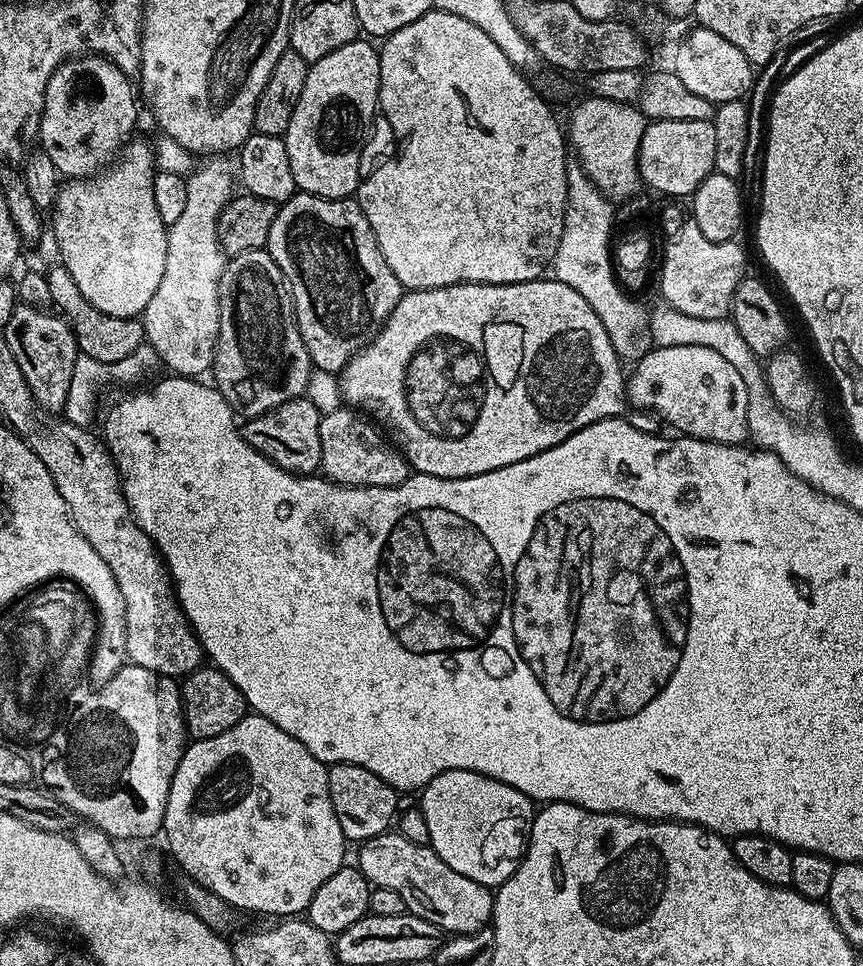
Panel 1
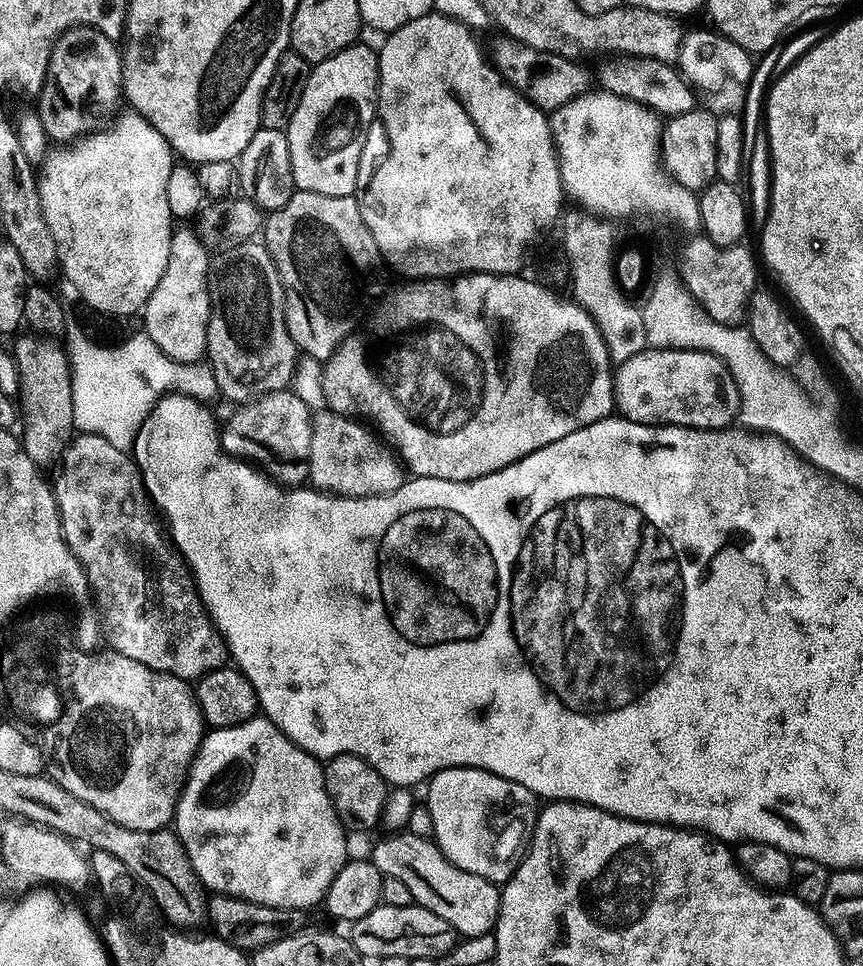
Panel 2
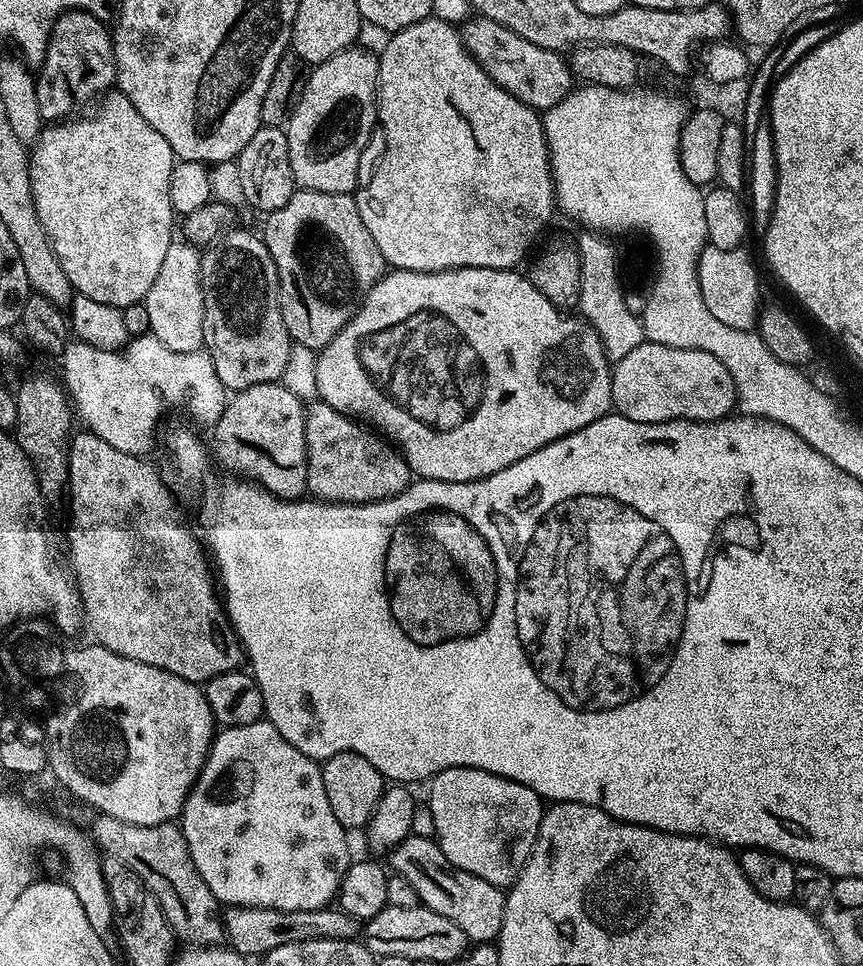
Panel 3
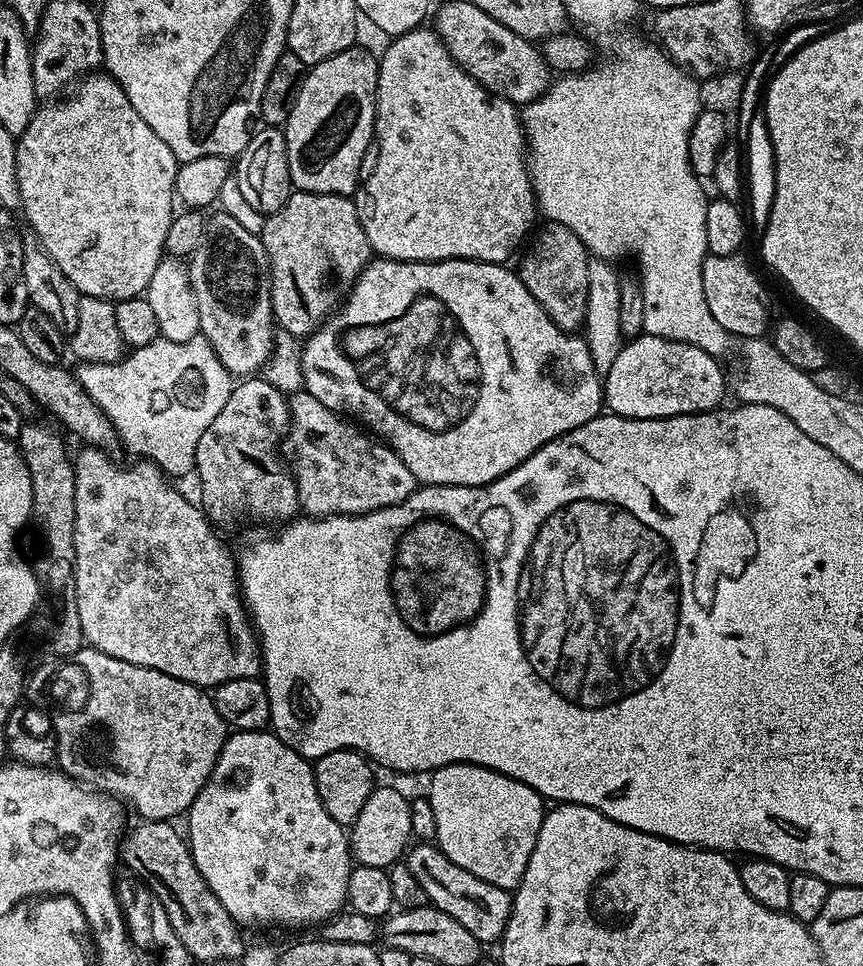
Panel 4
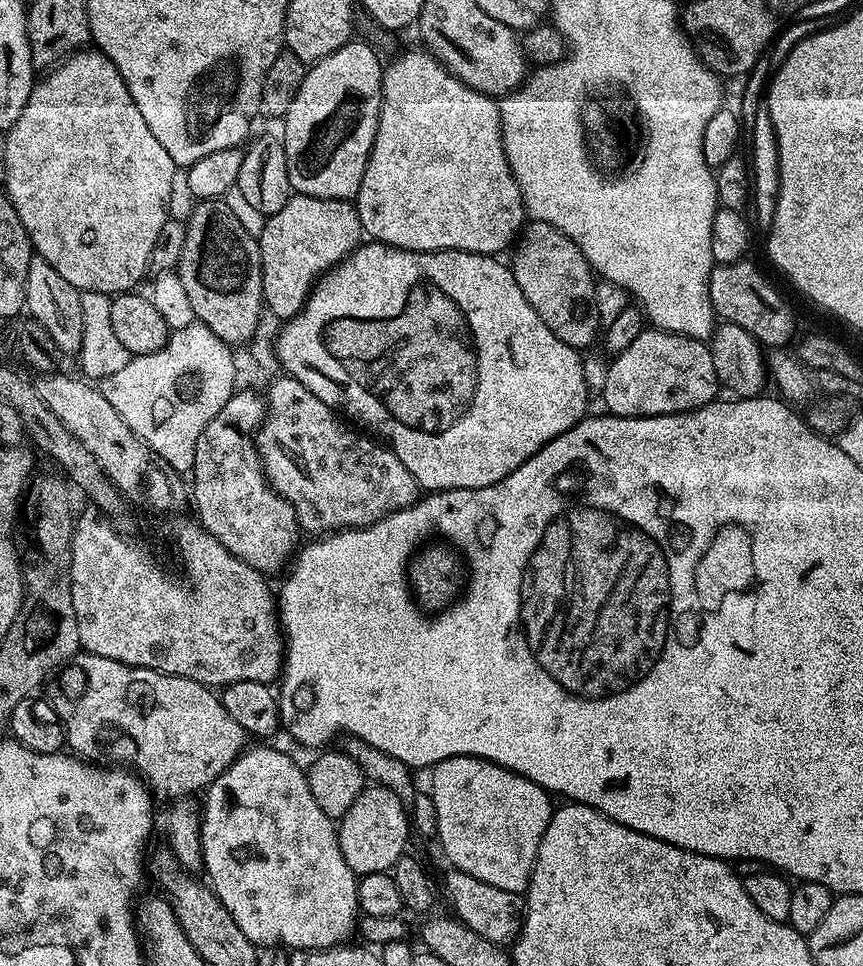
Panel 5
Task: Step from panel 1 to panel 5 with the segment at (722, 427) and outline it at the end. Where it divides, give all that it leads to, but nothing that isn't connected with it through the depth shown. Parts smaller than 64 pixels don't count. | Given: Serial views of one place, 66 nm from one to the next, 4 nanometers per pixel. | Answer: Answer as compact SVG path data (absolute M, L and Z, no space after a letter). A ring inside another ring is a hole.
M643 330L634 342L614 356L608 364L606 386L602 399L613 416L669 416L675 412L689 412L701 408L717 399L718 381L715 374L714 358L709 345L703 340L691 340L673 332Z

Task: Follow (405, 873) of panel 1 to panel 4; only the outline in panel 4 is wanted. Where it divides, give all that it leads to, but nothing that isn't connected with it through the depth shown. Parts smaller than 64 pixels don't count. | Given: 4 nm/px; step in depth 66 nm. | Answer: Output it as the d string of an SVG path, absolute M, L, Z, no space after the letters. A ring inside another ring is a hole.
M420 842L415 846L416 849L413 847L407 853L406 863L414 878L418 878L421 883L422 890L426 890L428 904L462 922L462 926L466 926L466 930L470 930L470 934L474 934L474 938L478 938L481 945L488 946L491 940L499 941L512 913L509 889L482 882L482 878L474 878L470 870L462 870L462 866L450 862L450 858L446 858L446 854L435 843Z

